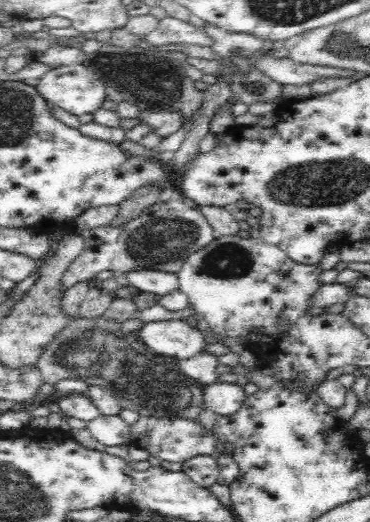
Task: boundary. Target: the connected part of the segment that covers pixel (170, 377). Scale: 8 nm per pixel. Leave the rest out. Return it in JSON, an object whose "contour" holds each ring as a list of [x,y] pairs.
{"contour":[[[103,315],[69,322],[67,327],[63,328],[49,343],[36,363],[37,369],[43,375],[44,382],[54,385],[59,380],[65,379],[88,380],[107,390],[113,390],[117,394],[122,408],[135,410],[140,415],[160,416],[161,418],[173,418],[173,415],[177,415],[178,418],[199,421],[198,414],[201,412],[204,402],[202,387],[182,373],[178,365],[171,362],[172,358],[154,354],[135,333],[122,332],[121,326],[122,324],[119,322],[108,320]]]}

